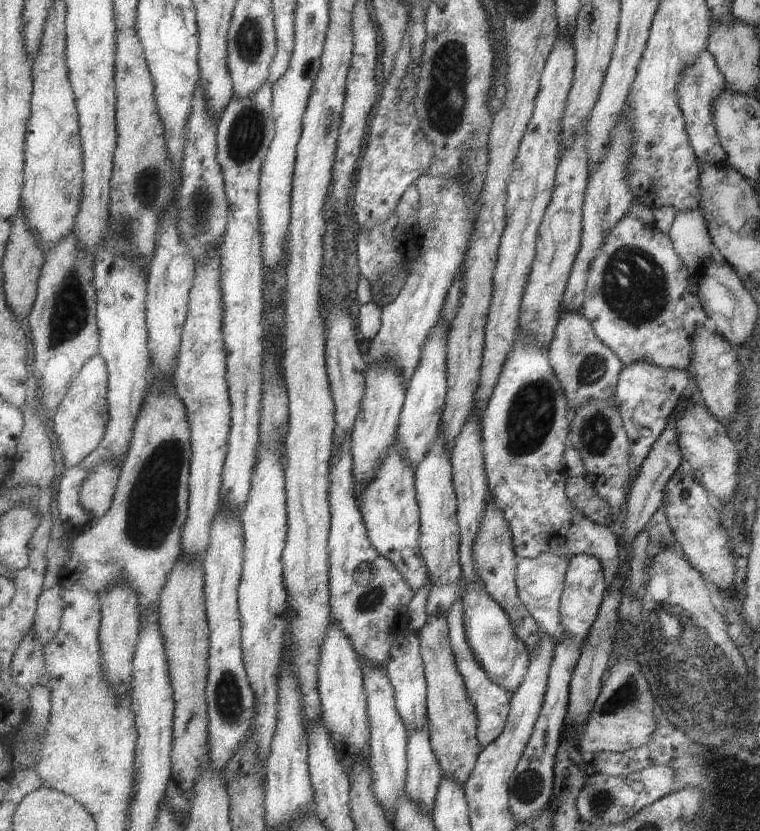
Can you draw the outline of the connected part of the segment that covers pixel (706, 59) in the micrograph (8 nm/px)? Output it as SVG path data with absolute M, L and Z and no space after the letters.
M708 51L701 52L701 56L697 56L697 62L685 72L680 91L677 92L677 100L680 101L681 110L688 124L689 138L700 164L721 164L727 159L714 125L714 107L717 96L723 91L724 77L721 76L715 58Z

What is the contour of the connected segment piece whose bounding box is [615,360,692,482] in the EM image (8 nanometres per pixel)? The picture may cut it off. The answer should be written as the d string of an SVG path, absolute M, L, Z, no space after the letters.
M645 360L629 364L629 366L624 365L615 399L624 420L625 430L632 440L631 468L633 468L633 473L631 480L633 482L637 480L637 475L644 467L645 460L648 459L657 440L668 427L669 420L676 410L676 404L680 404L680 399L691 384L691 378L690 371L659 368L656 364L649 364Z

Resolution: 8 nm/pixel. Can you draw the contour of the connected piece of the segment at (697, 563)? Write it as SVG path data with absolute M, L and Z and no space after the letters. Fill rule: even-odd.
M681 470L681 472L677 472L677 476L673 476L666 492L667 498L664 500L664 509L680 549L688 558L688 562L693 565L693 568L705 575L705 581L712 593L721 594L719 590L727 588L731 582L733 566L731 566L727 536L717 524L717 514L709 504L709 498L705 494L704 487L695 480L693 474L683 476L683 470Z

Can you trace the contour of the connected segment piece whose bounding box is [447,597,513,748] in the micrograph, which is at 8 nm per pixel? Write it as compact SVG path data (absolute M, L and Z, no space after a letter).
M463 597L457 600L457 604L453 604L453 608L448 614L448 623L450 626L450 640L452 641L452 649L456 653L457 666L464 676L465 686L469 689L469 696L472 696L473 702L477 705L478 723L478 740L483 748L487 748L493 744L499 736L504 734L505 727L508 724L508 716L512 707L512 692L508 688L503 688L497 681L494 681L485 672L485 668L481 666L481 661L477 660L476 652L473 652L472 644L469 644L468 633L465 632L465 609Z

